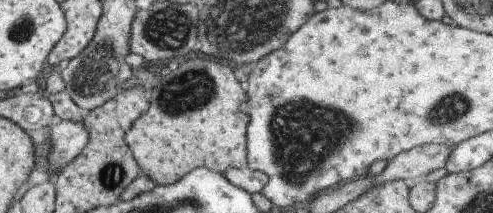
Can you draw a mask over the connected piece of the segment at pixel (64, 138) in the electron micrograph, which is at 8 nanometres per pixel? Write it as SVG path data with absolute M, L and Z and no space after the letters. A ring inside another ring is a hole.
M83 116L76 120L58 120L48 130L48 170L60 173L84 149L88 142L88 130L84 128Z

